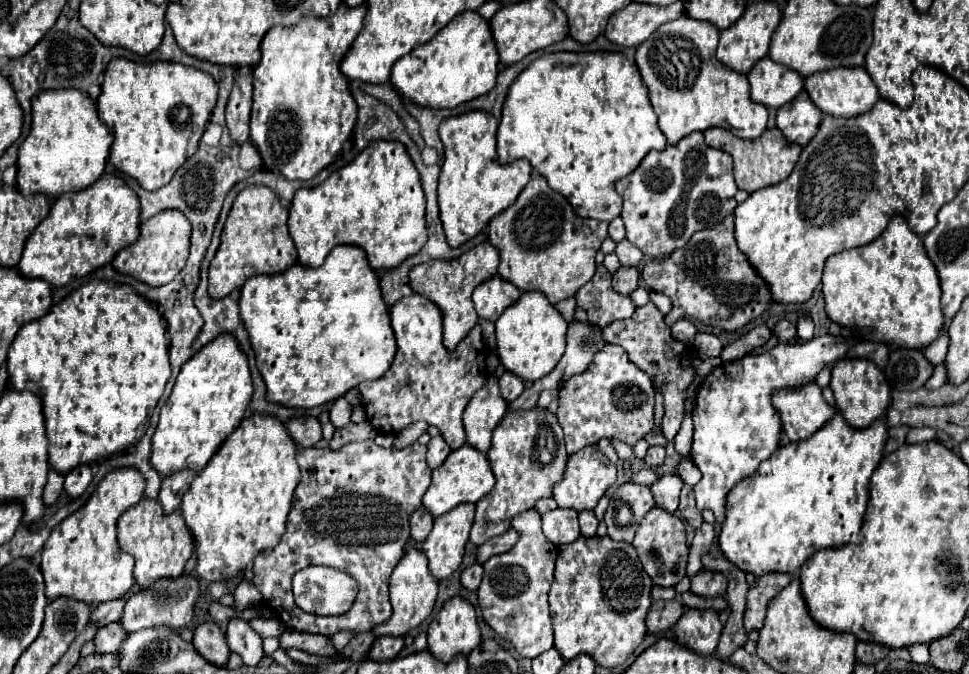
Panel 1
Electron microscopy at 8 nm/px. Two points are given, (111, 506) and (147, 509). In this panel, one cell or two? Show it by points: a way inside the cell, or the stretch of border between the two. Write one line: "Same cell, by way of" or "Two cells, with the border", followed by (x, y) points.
Two cells, with the border (136, 585), (133, 575), (135, 560), (130, 553), (122, 550), (118, 542), (117, 523), (120, 516), (130, 506), (135, 506), (145, 497)

